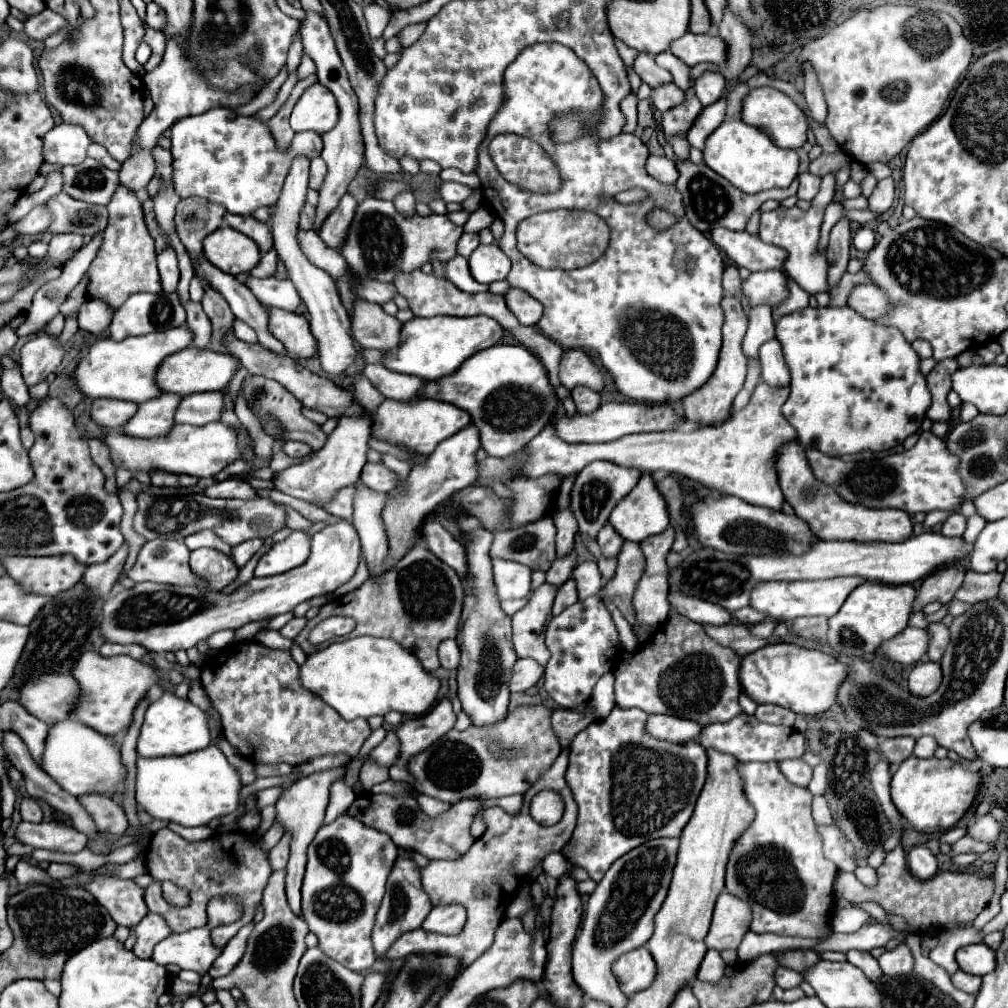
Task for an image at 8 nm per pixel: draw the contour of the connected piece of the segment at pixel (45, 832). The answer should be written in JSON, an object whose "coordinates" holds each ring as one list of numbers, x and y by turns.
{"coordinates":[[51,820,51,822,19,822,15,828,15,838,31,848,47,848,47,850,61,850,61,852,79,852,87,844,87,836,77,832,65,822]]}

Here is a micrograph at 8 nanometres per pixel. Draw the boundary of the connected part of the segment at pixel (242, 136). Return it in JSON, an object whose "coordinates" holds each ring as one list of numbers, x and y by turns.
{"coordinates":[[213,108,173,124,173,186,181,198,199,196,225,206,229,214,251,214,261,206,277,204,293,158,305,156,311,160,321,150,319,134,299,132,287,148,279,148,267,122,257,116,241,116,229,108]]}

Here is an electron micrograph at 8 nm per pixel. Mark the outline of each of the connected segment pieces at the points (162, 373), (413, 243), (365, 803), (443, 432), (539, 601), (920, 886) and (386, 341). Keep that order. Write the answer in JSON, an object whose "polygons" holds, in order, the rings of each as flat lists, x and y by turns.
{"polygons":[[[185,348,161,364,161,370,157,370,157,386,161,386,163,392,175,392,181,396,189,396,195,392,211,392,211,390,223,390,233,374,237,372,237,358,231,354,213,352,209,348]],[[365,198,353,216,345,244,341,246,341,256,347,262,349,274,353,278,371,278,377,282,393,282,395,274,405,274,421,268,433,258,439,262,449,262,457,254,457,242,463,228,453,224,447,214,413,214,411,218,399,214,393,202]],[[359,794,355,802,347,808,347,816,357,818,369,828,385,832,399,848,415,850,427,856,429,860,445,860,445,858,459,858,475,842,475,838,471,836,471,822,473,822,473,812,477,812,479,808,481,800,467,798,453,804,449,812,437,818,429,818,419,810,417,800,413,796,389,798,387,794]],[[421,398,421,400,409,402,409,404,385,400,377,408,377,414,373,416,371,436,375,440,383,440,383,442,389,442,395,446,407,446,415,454,429,456,439,442,457,434,461,428,465,428,469,424,471,424,471,420,469,420,469,414,465,414,465,410,461,410,453,404,445,404,441,400]],[[539,586,529,598,527,606,513,616,513,646,517,656,533,658,541,666,547,666,549,660,549,650,543,644,543,630,547,620,551,620,555,592,555,586]],[[899,844,891,850,885,862,877,868,879,884,875,888,863,886,853,872,837,872,835,876,835,896,841,896,849,902,865,902,875,900,883,906,885,912,893,912,903,916,911,926,919,928,921,932,933,932,949,922,973,922,977,914,989,904,993,894,993,878,979,878,977,874,961,874,961,872,941,872,931,880,917,880,909,874,906,866,906,853]],[[357,302,351,314,351,334,361,348,391,350,399,344,401,322,395,316,383,312,379,304]]]}

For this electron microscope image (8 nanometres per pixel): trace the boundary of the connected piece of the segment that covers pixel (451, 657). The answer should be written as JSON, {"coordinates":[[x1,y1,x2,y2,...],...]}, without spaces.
{"coordinates":[[445,640,441,642,439,646,439,660,441,660,441,666,447,668,447,670,453,670,459,666,459,644,457,640]]}

